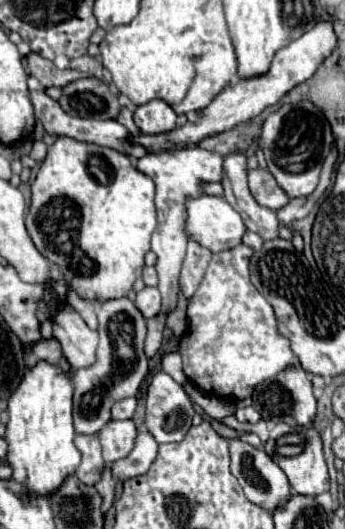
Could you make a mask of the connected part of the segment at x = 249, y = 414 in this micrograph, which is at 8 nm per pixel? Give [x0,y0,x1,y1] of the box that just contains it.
[235,406,261,424]

